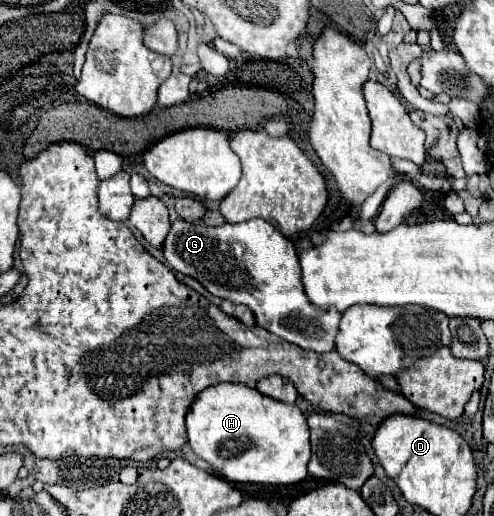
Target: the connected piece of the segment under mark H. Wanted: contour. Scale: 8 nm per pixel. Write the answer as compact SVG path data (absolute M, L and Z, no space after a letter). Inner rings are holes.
M243 384L205 388L187 412L187 434L193 452L207 460L229 482L291 486L307 478L309 426L295 404L259 394Z

